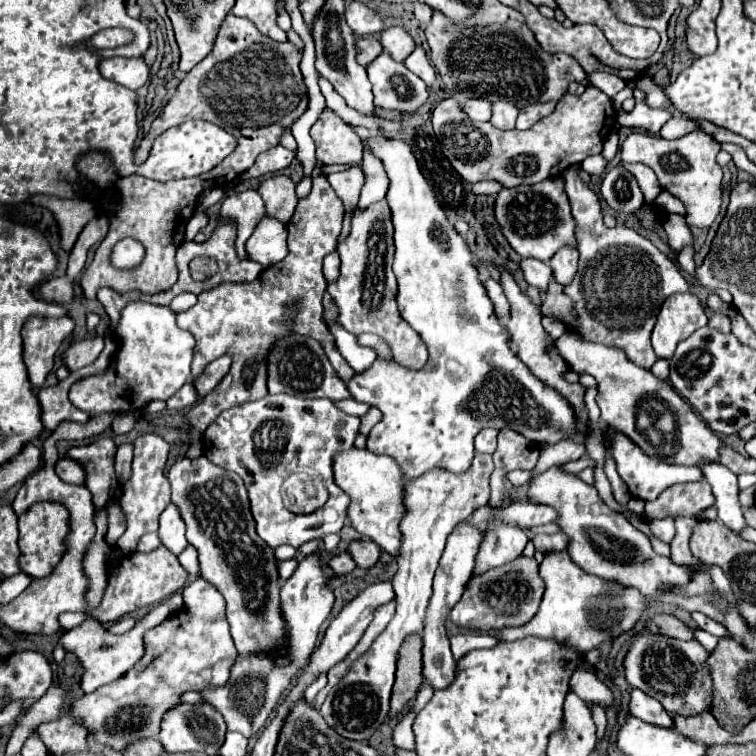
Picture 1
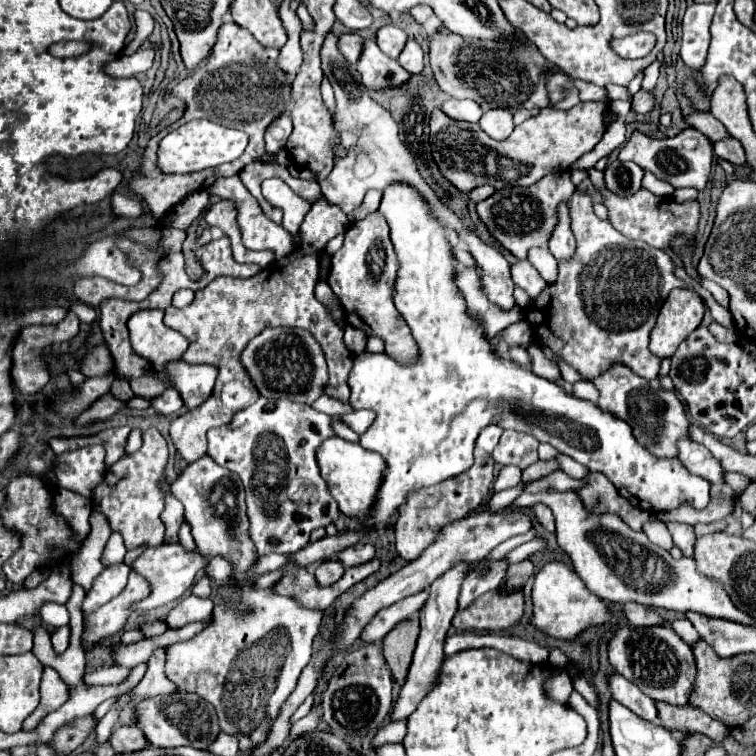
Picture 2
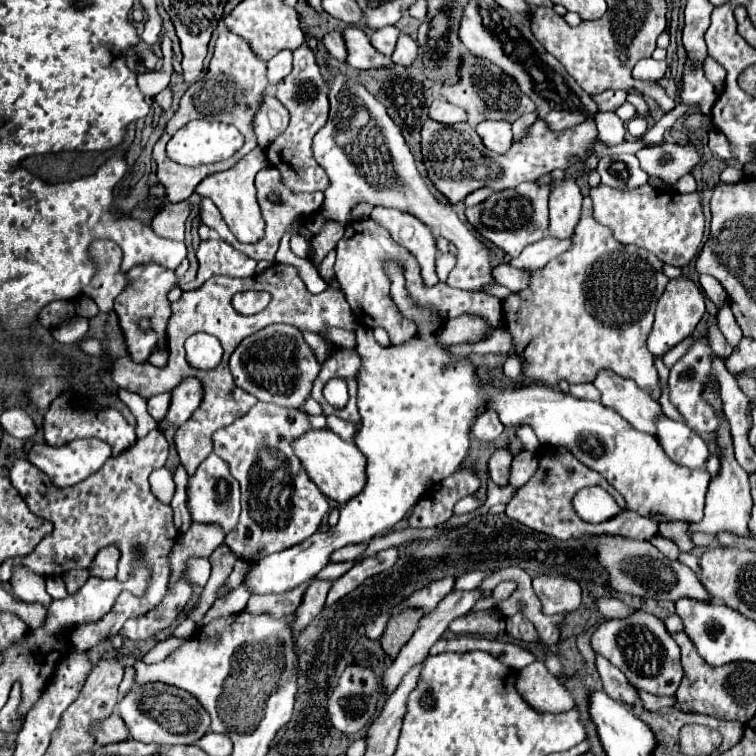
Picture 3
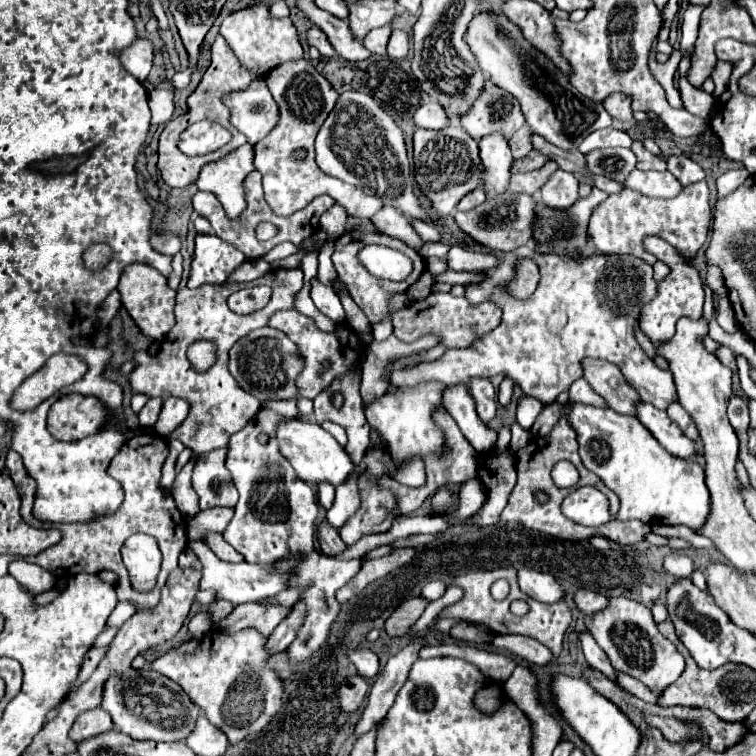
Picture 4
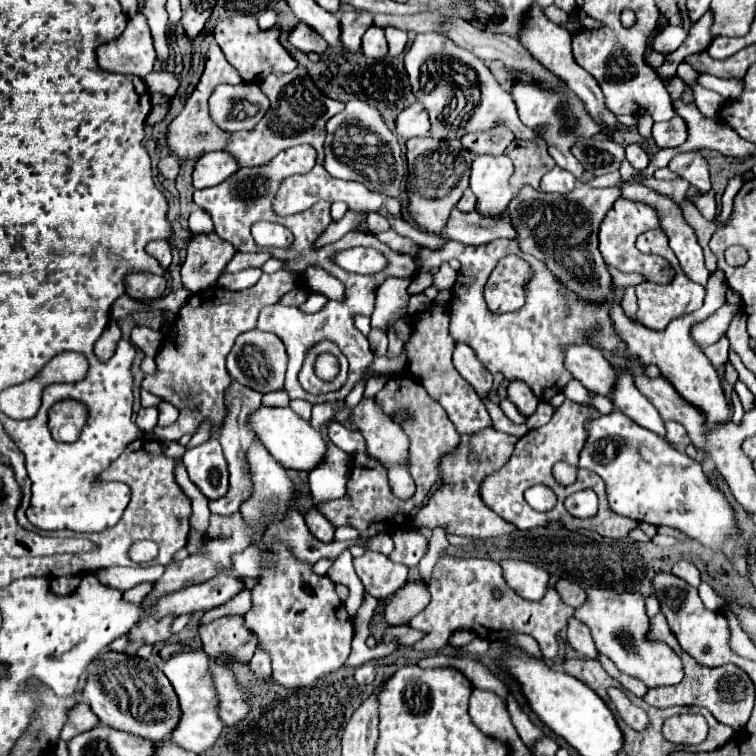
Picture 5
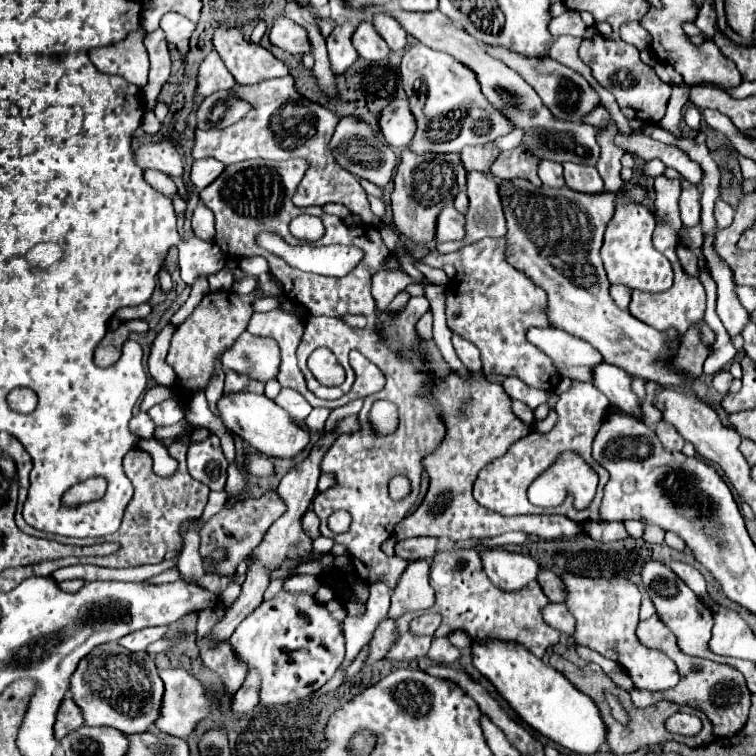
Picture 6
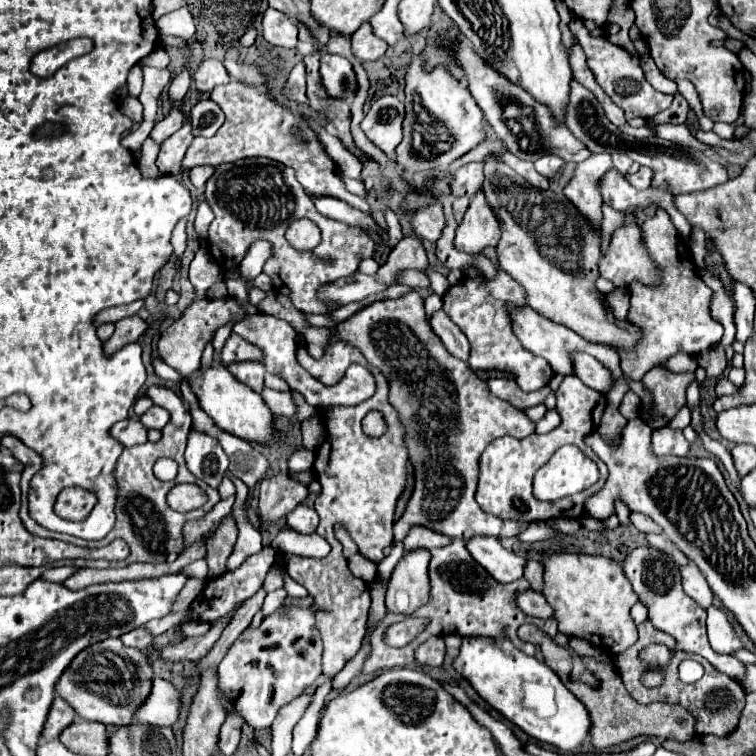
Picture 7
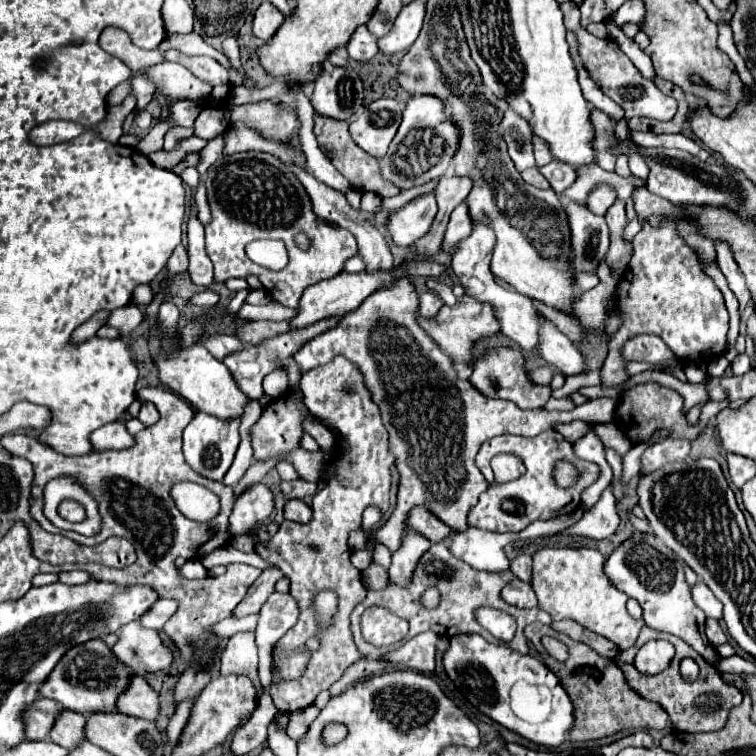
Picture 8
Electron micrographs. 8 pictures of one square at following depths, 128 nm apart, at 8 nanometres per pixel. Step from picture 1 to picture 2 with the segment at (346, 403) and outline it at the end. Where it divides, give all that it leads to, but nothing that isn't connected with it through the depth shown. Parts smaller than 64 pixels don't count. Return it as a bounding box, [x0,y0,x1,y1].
[314,396,352,416]

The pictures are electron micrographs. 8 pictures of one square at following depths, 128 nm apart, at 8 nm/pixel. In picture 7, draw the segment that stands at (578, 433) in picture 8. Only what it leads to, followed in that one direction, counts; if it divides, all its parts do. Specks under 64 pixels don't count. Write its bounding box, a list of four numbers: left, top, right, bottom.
[536,409,560,433]

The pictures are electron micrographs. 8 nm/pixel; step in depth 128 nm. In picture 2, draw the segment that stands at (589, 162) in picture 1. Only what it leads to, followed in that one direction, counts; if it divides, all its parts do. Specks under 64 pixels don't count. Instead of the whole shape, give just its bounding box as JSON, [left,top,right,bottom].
[588,168,700,252]

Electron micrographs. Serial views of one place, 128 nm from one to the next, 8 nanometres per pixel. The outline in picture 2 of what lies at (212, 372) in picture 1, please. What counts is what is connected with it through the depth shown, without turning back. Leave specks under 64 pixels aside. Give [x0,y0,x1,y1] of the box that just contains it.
[166,362,218,410]

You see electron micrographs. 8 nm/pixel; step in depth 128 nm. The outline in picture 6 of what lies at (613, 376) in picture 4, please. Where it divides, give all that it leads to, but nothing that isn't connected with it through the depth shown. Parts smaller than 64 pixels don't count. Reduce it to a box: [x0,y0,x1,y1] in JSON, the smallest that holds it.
[528,328,602,382]

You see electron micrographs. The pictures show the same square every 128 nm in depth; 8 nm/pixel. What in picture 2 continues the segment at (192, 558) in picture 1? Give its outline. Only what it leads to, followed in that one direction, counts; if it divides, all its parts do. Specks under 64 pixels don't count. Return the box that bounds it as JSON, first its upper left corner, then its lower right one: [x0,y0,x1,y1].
[178,520,196,550]

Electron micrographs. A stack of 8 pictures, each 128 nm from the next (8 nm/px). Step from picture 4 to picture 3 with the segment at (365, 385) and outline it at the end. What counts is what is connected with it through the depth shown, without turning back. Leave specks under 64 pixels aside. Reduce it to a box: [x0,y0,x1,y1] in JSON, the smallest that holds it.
[438,316,484,346]

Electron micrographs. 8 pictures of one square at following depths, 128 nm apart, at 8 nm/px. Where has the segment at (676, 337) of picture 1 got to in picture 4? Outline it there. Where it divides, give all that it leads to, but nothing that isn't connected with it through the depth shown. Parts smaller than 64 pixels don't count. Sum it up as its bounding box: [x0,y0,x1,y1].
[640,236,704,342]

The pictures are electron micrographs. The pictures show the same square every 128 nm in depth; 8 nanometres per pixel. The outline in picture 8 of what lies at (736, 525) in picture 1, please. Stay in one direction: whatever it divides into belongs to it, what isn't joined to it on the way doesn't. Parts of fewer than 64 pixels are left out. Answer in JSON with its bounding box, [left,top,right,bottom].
[536,316,584,376]

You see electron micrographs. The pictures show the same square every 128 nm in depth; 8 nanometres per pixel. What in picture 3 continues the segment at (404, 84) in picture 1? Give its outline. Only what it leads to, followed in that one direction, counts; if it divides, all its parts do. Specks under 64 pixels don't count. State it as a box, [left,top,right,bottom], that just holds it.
[342,26,392,70]

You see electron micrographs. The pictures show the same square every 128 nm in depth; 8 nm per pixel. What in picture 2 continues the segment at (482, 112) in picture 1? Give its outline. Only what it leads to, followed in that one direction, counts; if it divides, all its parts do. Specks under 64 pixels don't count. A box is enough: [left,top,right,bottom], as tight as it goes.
[440,100,482,122]

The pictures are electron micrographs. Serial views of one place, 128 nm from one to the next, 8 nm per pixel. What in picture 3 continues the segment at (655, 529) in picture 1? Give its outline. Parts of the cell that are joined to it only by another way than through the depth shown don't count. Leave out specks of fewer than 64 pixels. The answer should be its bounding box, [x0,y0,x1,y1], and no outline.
[480,384,680,562]

